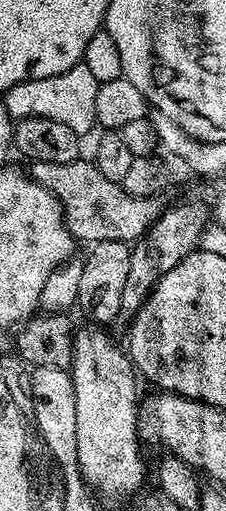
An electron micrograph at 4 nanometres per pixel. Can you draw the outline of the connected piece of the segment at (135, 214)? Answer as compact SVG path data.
M78 160L67 164L47 164L34 162L31 177L43 188L50 190L61 202L61 211L65 213L65 223L78 243L128 242L141 238L151 228L153 221L160 216L163 202L160 197L144 198L131 196L120 182L107 180L103 172L92 161Z

